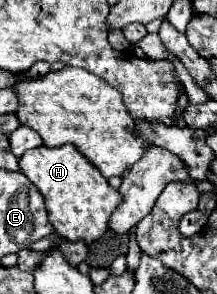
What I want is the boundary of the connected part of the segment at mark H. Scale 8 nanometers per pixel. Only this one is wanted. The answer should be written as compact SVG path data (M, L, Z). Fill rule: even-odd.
M67 143L57 149L37 147L19 159L19 167L45 197L49 223L61 237L69 241L85 241L89 245L107 231L111 211L115 209L115 203L121 201L119 191L107 183L99 169L81 155L75 145Z

